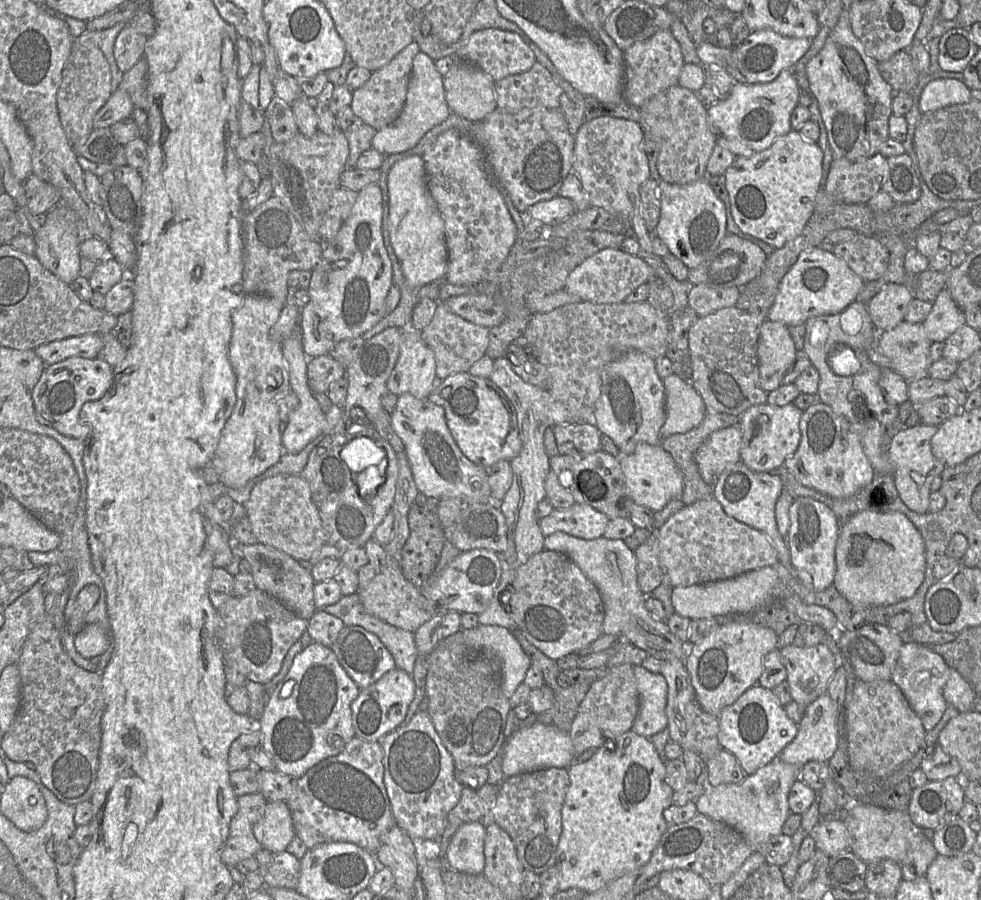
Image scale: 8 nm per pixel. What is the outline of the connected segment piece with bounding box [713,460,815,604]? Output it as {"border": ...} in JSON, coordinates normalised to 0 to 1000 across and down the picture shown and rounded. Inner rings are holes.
{"border":[[[755,511],[743,517],[734,528],[727,541],[728,553],[735,560],[739,570],[779,592],[792,612],[793,622],[788,631],[793,636],[795,642],[802,651],[822,671],[831,670],[831,658],[825,656],[814,644],[811,633],[806,624],[806,616],[802,599],[793,588],[790,563],[792,556],[799,543],[795,529],[791,526],[766,523]]]}

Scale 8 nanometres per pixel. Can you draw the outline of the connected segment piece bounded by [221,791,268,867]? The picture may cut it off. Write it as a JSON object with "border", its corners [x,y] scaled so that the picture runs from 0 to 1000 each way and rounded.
{"border":[[[263,879],[242,887],[243,900],[238,907],[225,953],[232,963],[260,951],[266,943],[258,926],[258,918],[269,906],[272,888]]]}

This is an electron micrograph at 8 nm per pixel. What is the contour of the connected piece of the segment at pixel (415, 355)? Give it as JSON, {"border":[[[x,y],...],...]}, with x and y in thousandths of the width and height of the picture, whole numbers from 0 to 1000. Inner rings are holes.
{"border":[[[414,360],[409,364],[408,393],[394,423],[394,434],[436,442],[446,422],[441,390],[430,378],[429,369]]]}

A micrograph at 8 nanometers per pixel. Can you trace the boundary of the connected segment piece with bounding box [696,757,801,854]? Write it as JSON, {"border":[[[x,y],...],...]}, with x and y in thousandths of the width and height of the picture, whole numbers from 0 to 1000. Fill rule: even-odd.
{"border":[[[789,842],[785,848],[773,854],[767,861],[760,861],[758,867],[750,871],[736,871],[718,876],[719,880],[709,889],[712,903],[727,911],[737,913],[752,923],[767,941],[768,946],[778,949],[779,940],[785,931],[797,926],[797,919],[805,904],[803,884],[808,871],[815,864],[817,853]]]}

